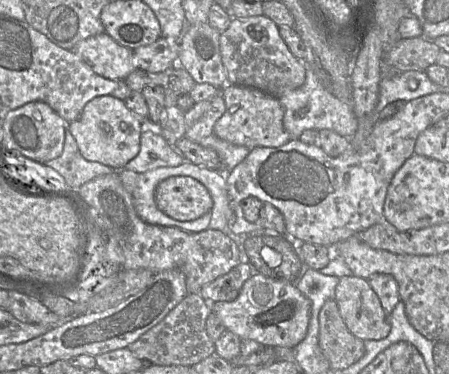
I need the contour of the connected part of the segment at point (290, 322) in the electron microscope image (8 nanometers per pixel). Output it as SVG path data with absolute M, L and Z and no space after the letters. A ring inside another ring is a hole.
M254 273L245 281L238 297L231 302L210 304L210 313L216 314L226 330L235 333L241 340L249 339L263 346L295 348L306 336L311 316L311 303L297 288L295 282L274 280Z

